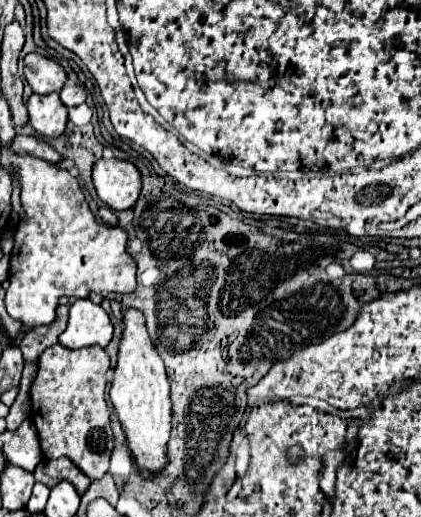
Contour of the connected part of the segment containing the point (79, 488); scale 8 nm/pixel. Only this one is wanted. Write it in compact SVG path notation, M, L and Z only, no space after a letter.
M68 458L40 462L40 466L34 472L34 478L36 478L36 482L46 484L48 488L54 488L56 482L68 480L80 496L88 490L88 484L92 484L92 480L88 480L88 476L84 476Z

